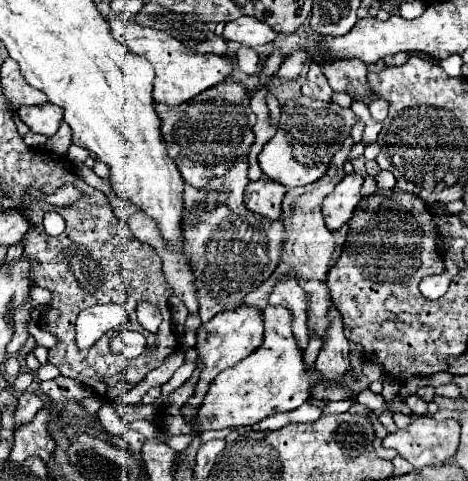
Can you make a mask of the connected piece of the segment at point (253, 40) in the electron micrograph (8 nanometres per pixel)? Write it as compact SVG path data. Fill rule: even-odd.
M241 16L241 18L225 24L223 38L239 42L239 44L249 46L249 48L257 48L257 46L263 46L267 42L273 42L277 38L277 34L267 24L259 22L257 18Z

